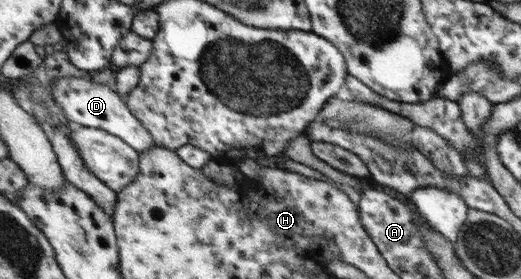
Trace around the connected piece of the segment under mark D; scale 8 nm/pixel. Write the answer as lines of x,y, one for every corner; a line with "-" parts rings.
58,78
50,86
50,95
57,105
62,109
62,114
76,122
76,126
88,128
99,128
122,139
136,152
144,152
154,148
154,139
146,128
128,110
124,97
120,96
113,88
94,82
91,78

